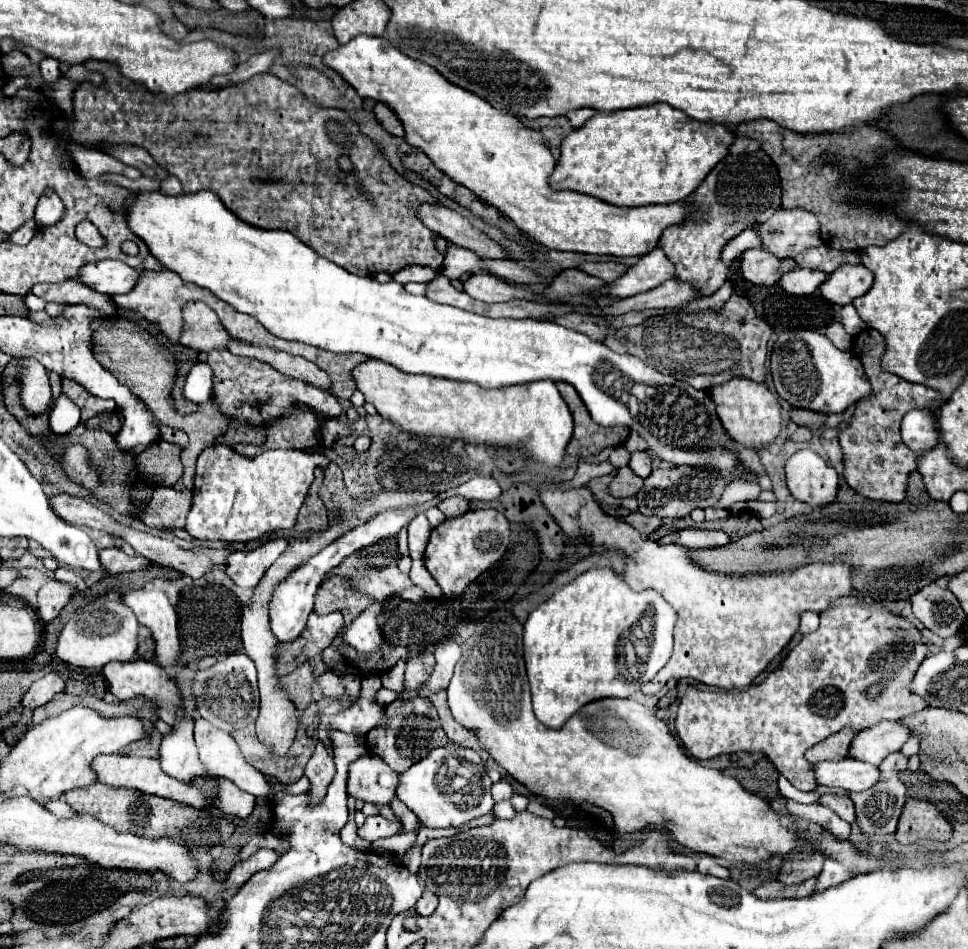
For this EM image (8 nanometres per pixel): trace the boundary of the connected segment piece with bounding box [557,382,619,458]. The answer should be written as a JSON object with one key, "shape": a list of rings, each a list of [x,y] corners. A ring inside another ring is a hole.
{"shape":[[[557,382],[557,390],[561,392],[561,396],[567,402],[569,410],[573,414],[573,420],[575,420],[575,432],[567,446],[569,456],[583,458],[583,456],[599,454],[603,448],[619,444],[619,430],[617,428],[607,430],[607,428],[601,428],[599,424],[595,424],[591,420],[591,416],[587,414],[583,400],[579,398],[579,394],[575,392],[575,388],[571,384]]]}

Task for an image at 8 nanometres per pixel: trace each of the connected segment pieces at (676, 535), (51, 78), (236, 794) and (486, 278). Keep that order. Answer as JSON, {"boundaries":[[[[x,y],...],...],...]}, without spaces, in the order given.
{"boundaries":[[[[685,528],[679,532],[673,532],[669,536],[665,536],[659,540],[661,544],[671,544],[671,542],[679,542],[681,546],[687,546],[691,550],[697,548],[717,548],[717,546],[725,546],[731,542],[731,538],[721,532],[721,530],[697,530],[697,528]]],[[[45,58],[39,62],[39,70],[41,70],[41,76],[47,84],[53,84],[59,76],[61,76],[61,70],[59,70],[59,62],[51,60],[51,58]]],[[[221,778],[219,780],[219,790],[215,796],[215,806],[231,816],[237,818],[247,818],[253,812],[255,806],[255,796],[239,790],[231,780]]],[[[473,274],[465,280],[465,292],[471,298],[483,300],[483,302],[505,302],[507,298],[525,298],[525,300],[533,300],[533,294],[529,294],[527,290],[497,280],[489,274]]]]}

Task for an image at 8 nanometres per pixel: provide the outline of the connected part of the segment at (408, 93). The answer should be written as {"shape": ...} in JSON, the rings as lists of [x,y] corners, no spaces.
{"shape":[[[359,34],[355,36],[355,40],[327,52],[323,56],[323,62],[327,68],[335,70],[343,80],[347,80],[361,98],[387,102],[399,114],[399,120],[405,126],[407,142],[411,142],[411,146],[423,150],[433,160],[433,164],[443,170],[451,180],[463,184],[475,196],[489,202],[499,212],[507,214],[519,230],[523,230],[547,248],[585,254],[643,256],[657,246],[659,236],[667,226],[679,224],[687,216],[687,200],[675,204],[653,204],[643,208],[619,208],[581,192],[551,190],[549,176],[555,168],[555,158],[543,146],[543,142],[539,142],[539,138],[531,134],[531,130],[527,130],[515,116],[489,106],[489,102],[481,96],[451,84],[425,62],[411,60],[409,56],[399,52],[397,46],[393,46],[387,38]]]}

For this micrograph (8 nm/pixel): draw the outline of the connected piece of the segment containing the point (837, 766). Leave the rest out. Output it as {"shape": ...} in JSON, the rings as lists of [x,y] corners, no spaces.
{"shape":[[[843,758],[839,762],[815,764],[815,778],[821,786],[841,788],[845,792],[863,792],[881,780],[881,772],[869,762]]]}

